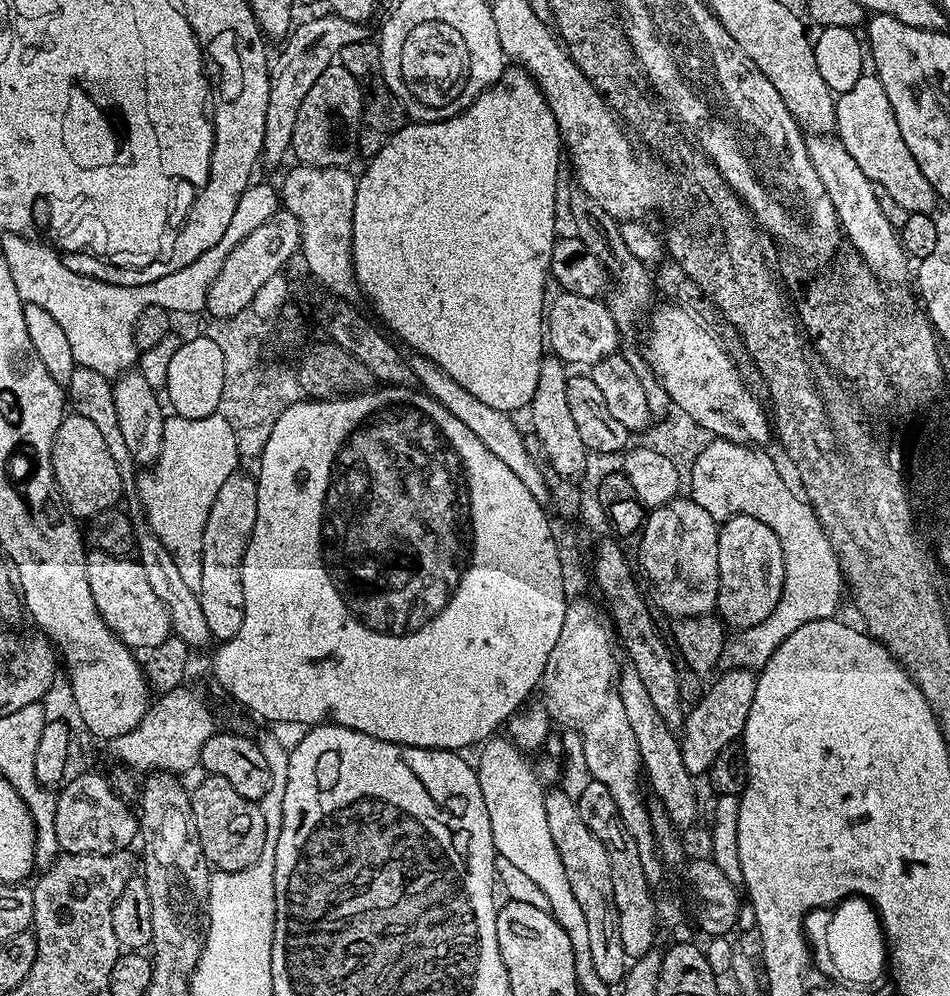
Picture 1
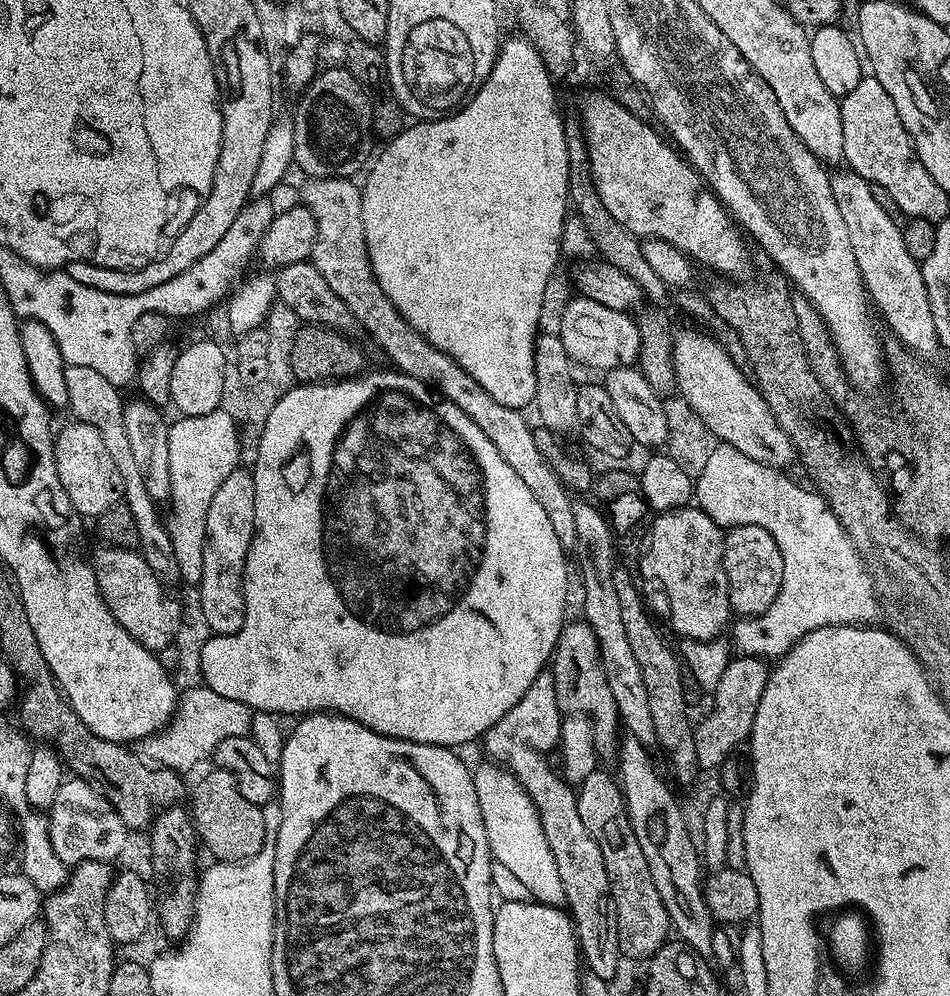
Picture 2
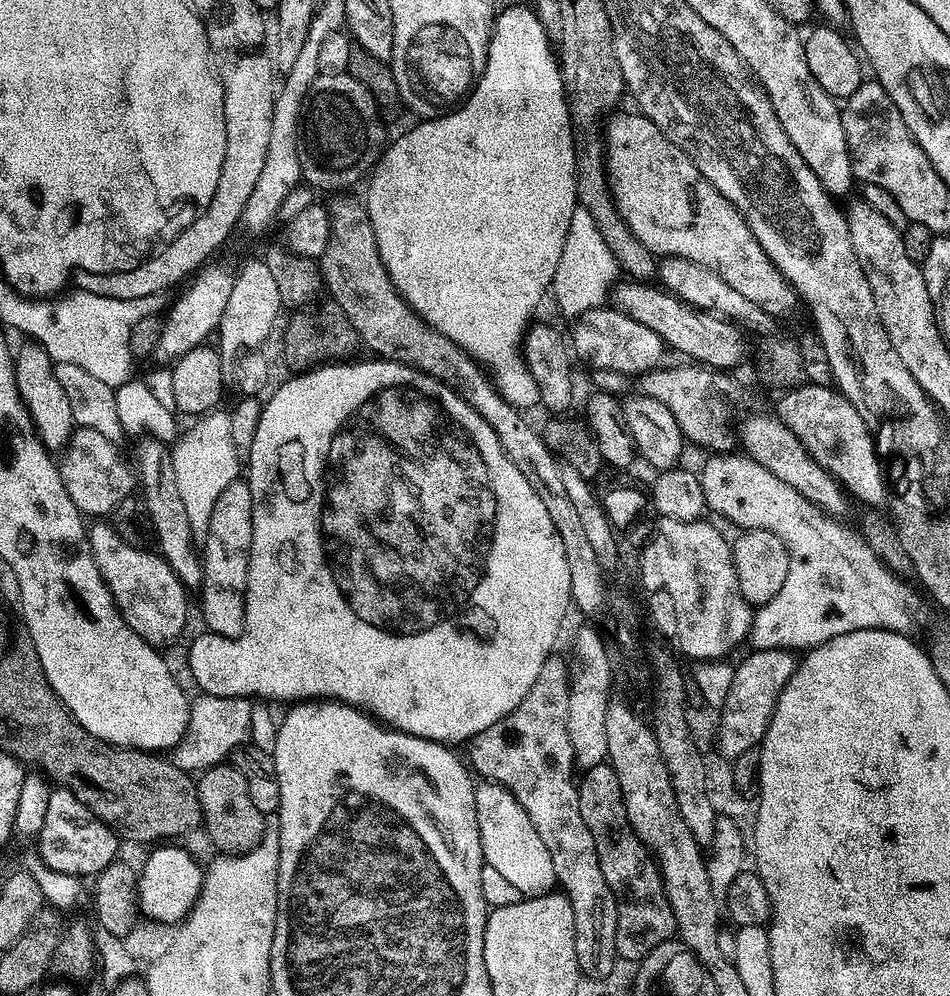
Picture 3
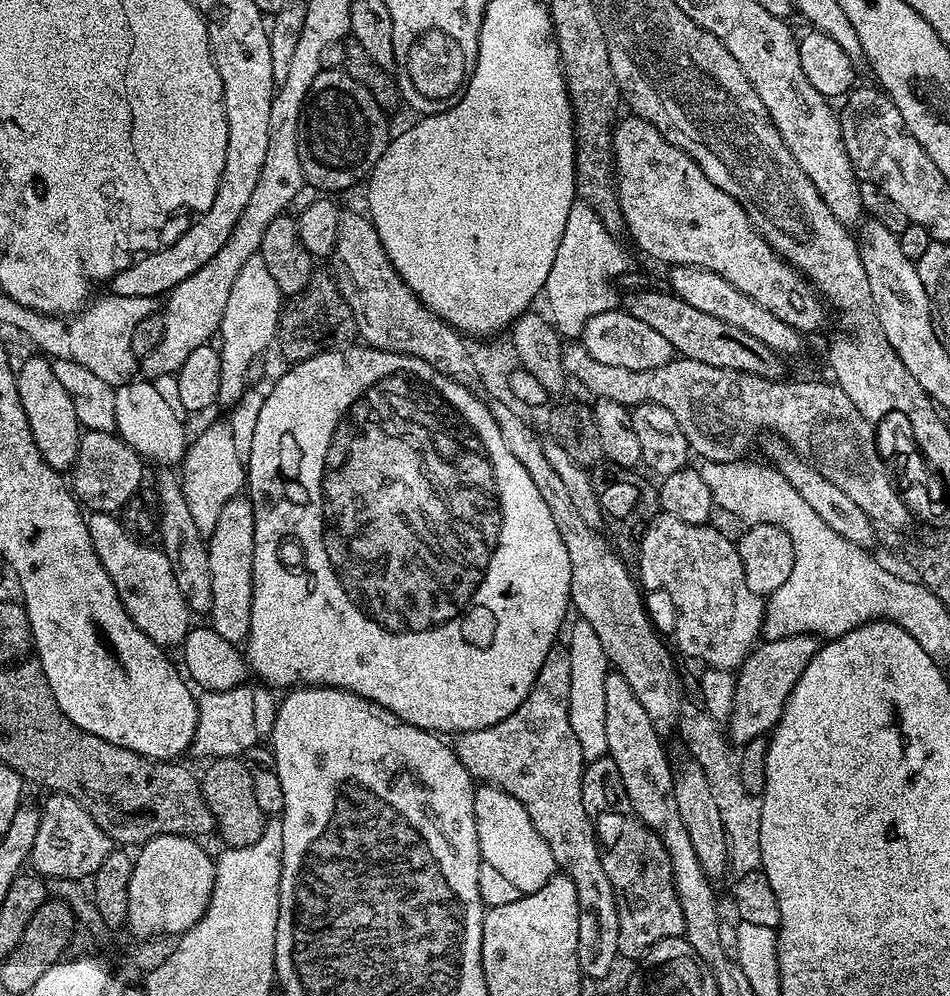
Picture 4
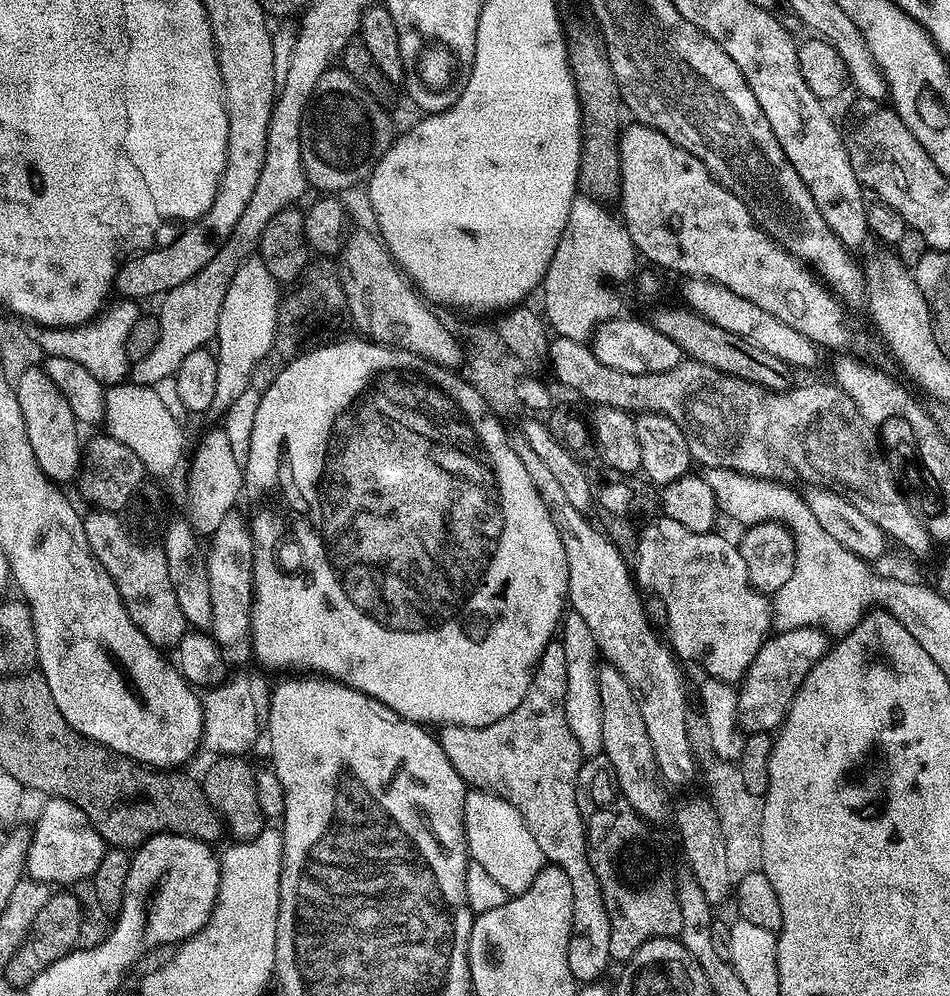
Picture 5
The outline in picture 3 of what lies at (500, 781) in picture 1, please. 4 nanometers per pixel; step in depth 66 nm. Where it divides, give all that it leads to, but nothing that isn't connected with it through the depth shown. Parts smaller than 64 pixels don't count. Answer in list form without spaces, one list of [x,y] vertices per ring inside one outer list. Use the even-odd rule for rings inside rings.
[[[495,782],[477,783],[476,817],[476,830],[482,842],[485,864],[494,866],[494,870],[498,870],[510,883],[518,886],[521,897],[547,896],[557,887],[550,850],[546,850],[546,842],[538,838],[534,822],[530,822],[528,812],[522,810],[509,788],[503,788]]]

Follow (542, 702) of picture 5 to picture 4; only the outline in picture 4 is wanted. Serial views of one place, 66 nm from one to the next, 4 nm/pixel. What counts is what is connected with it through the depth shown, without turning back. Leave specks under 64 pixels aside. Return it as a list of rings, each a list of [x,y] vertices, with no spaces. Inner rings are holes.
[[[553,646],[546,654],[538,674],[534,678],[534,686],[530,694],[502,722],[494,722],[494,726],[461,732],[455,737],[454,751],[465,771],[472,776],[473,781],[487,782],[489,785],[501,788],[506,794],[518,798],[530,814],[530,822],[534,822],[534,830],[542,838],[542,842],[554,854],[557,869],[568,876],[574,884],[578,896],[578,946],[576,947],[576,967],[585,977],[600,980],[618,961],[618,914],[610,882],[602,870],[600,850],[596,846],[596,833],[592,831],[592,821],[588,819],[582,806],[582,790],[580,776],[584,773],[585,761],[582,749],[570,728],[568,695],[570,694],[570,658],[568,649],[564,646]]]

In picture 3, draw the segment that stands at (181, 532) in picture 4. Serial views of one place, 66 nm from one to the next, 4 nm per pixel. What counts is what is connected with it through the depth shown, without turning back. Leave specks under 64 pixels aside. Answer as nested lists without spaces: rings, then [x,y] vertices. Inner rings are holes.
[[[145,438],[140,444],[140,472],[138,468],[138,480],[144,483],[144,496],[142,503],[147,511],[151,531],[154,538],[160,542],[158,551],[165,562],[172,567],[174,574],[184,583],[185,589],[199,589],[202,583],[202,562],[198,557],[198,548],[192,539],[190,530],[190,518],[186,518],[186,505],[182,502],[182,493],[178,490],[178,482],[174,478],[174,466],[172,465],[172,454],[169,445],[163,440]]]

